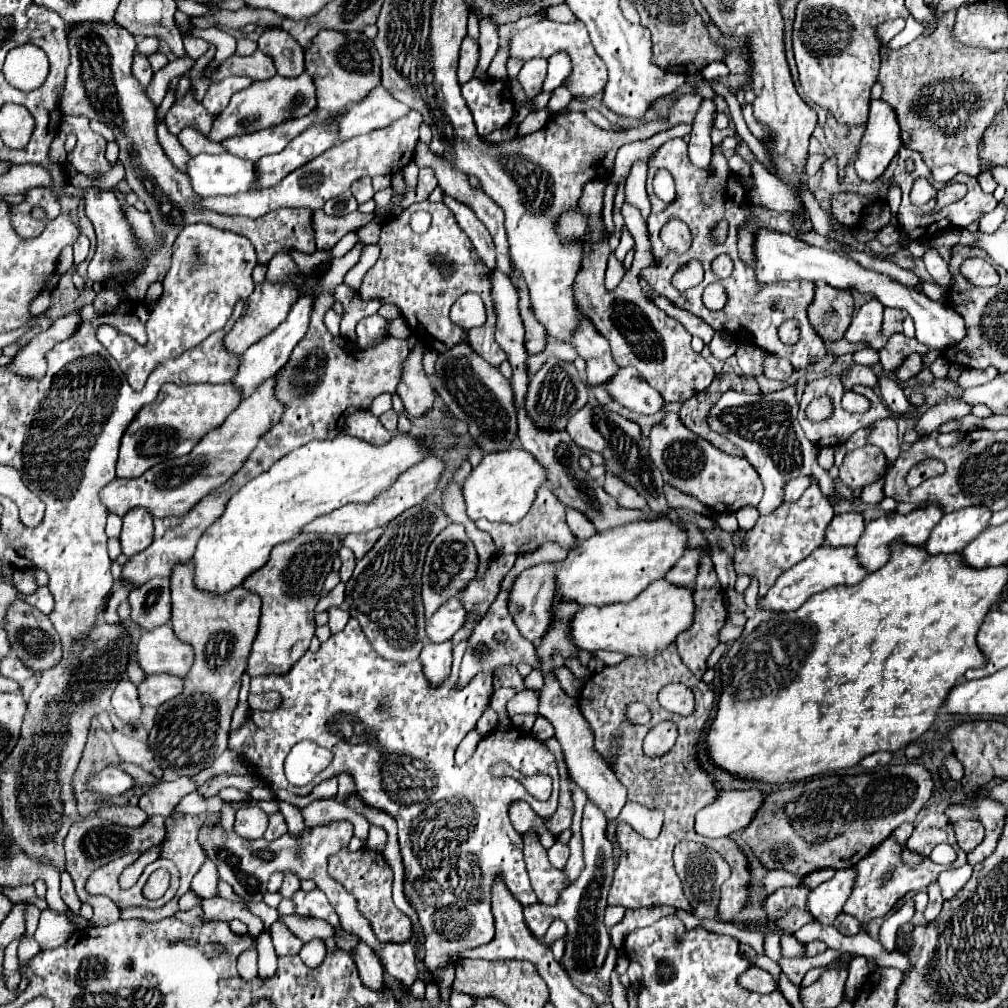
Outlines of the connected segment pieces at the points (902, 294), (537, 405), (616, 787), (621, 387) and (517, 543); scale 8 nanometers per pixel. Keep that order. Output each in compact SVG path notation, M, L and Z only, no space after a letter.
M756 227L754 231L754 273L760 285L774 281L790 281L790 279L806 279L806 281L826 281L836 289L858 289L862 293L874 295L884 307L900 307L910 313L916 325L916 339L930 349L946 349L948 345L958 343L966 329L964 321L958 313L950 311L942 301L932 301L924 293L918 293L914 287L904 287L888 275L880 275L876 271L868 271L860 267L850 257L840 257L838 253L808 245L798 237L788 233L780 233L768 227Z
M548 359L546 365L530 379L526 409L532 421L544 429L564 429L568 419L586 405L588 393L586 385L580 383L580 375L572 363L560 363L558 359Z
M546 673L542 677L544 677L544 687L540 689L538 713L554 725L556 739L562 745L570 777L574 777L574 781L584 789L588 801L594 801L594 805L598 805L608 819L616 819L626 803L626 787L618 781L614 771L604 763L602 755L596 751L594 731L590 729L590 723L582 717L578 701L574 697L566 697L566 693L562 693L562 687L558 685L558 681L554 681L554 677L546 677Z
M622 367L614 377L610 377L610 381L606 381L604 389L616 403L636 413L650 415L660 411L664 405L662 395L652 389L634 367Z
M542 485L538 489L538 497L534 501L534 505L530 507L530 511L526 513L526 517L514 525L508 525L508 523L488 523L488 521L476 521L476 525L484 531L488 531L494 539L494 545L496 545L496 551L502 553L502 555L522 555L522 553L530 553L534 549L538 549L540 545L552 541L552 543L558 543L562 549L566 551L572 551L576 545L578 545L578 539L568 531L568 525L566 525L566 507L562 505L562 501L558 501L558 497L546 487Z

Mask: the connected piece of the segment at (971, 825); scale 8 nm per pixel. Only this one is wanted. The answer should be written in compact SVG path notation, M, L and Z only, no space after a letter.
M960 819L954 825L956 831L956 841L958 845L968 853L972 851L982 839L984 839L984 827L978 821L970 821L970 819Z

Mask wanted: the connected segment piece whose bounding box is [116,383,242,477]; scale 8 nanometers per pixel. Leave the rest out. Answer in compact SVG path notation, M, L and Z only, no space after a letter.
M232 383L224 385L162 385L156 401L146 405L128 425L116 465L116 477L140 477L152 465L166 459L176 459L194 449L194 445L212 429L218 429L224 419L238 407L242 391Z

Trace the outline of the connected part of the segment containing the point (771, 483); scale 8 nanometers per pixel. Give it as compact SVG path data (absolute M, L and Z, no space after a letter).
M786 387L768 395L746 395L738 391L726 391L718 403L712 405L706 423L712 431L726 435L736 447L742 449L744 457L754 465L762 483L764 483L764 497L758 505L760 515L768 515L782 503L782 485L798 475L814 473L820 481L820 487L826 495L838 493L842 499L850 501L852 491L844 487L838 479L832 479L816 461L818 447L808 441L798 425L796 419L798 403L794 387Z

